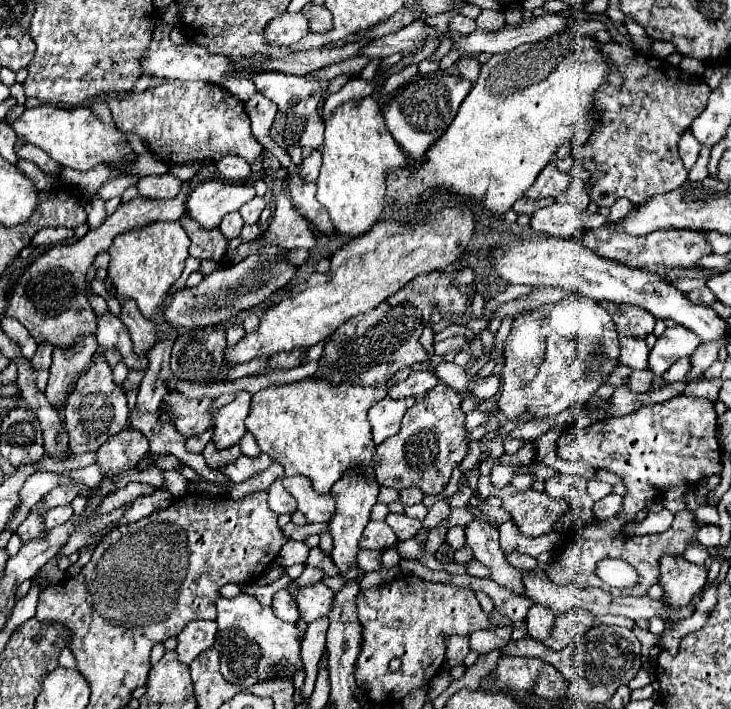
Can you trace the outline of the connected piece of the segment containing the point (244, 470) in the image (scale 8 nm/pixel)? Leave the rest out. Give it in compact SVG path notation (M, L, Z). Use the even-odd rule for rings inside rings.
M260 453L260 457L256 457L256 459L250 459L250 457L246 457L246 455L242 455L242 457L238 457L234 463L228 463L226 467L222 467L220 471L222 471L232 483L242 483L242 481L250 479L252 475L256 475L258 471L270 467L270 463L274 463L274 461L270 461L270 457L266 457L266 453Z

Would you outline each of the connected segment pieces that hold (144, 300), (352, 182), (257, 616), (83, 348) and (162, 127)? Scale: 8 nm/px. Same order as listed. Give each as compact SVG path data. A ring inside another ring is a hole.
M154 221L144 225L142 229L120 233L108 249L108 275L112 277L120 299L134 299L140 313L144 317L150 317L156 307L164 303L164 295L172 287L172 283L182 275L188 247L190 239L178 221Z
M376 95L338 105L332 117L324 121L324 125L324 163L316 181L318 201L328 209L336 231L348 237L364 235L386 209L386 171L396 167L408 167L408 159L386 129Z
M240 593L234 599L220 597L216 601L218 633L214 649L220 653L222 675L228 683L250 687L272 677L290 677L302 665L298 627L280 621L270 607L262 607L256 597Z
M82 335L72 347L52 351L50 379L44 391L50 403L58 403L68 397L72 379L84 371L84 367L90 363L90 357L94 355L96 349L98 349L96 337Z
M168 81L152 91L130 95L106 95L114 123L122 131L136 133L148 149L164 159L166 165L182 165L194 161L218 161L222 155L240 155L252 163L262 145L254 139L250 119L244 105L224 89L202 81Z

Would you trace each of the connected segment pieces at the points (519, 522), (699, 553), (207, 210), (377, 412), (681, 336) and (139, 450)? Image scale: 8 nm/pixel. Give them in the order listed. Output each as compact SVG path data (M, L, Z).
M512 485L498 489L504 507L512 515L518 531L526 537L540 537L552 533L554 523L568 511L564 499L550 499L546 493L536 489L518 491Z
M690 545L684 549L682 557L686 561L692 561L692 563L704 563L708 559L708 549L702 549L700 545Z
M206 179L194 187L188 199L188 213L204 229L220 225L222 217L230 211L238 211L244 203L256 197L254 185L250 183L228 183L224 179Z
M384 397L382 401L378 401L368 413L372 429L374 429L374 441L382 443L388 437L396 435L398 429L400 429L400 421L402 421L406 409L412 407L414 403L416 403L414 397L404 397L404 399Z
M674 325L666 329L664 335L658 337L654 349L650 351L650 359L648 359L650 371L662 377L662 373L666 373L676 359L690 357L698 345L700 345L698 335L690 333L686 327Z
M124 429L118 437L110 437L102 449L96 453L96 465L100 465L102 475L120 473L134 467L142 455L148 453L148 439L136 429Z

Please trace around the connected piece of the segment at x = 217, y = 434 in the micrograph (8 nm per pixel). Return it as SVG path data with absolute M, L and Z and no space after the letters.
M242 391L242 393L238 393L238 397L232 403L224 405L222 409L218 409L214 413L212 441L218 445L218 449L232 447L244 437L244 433L246 433L244 419L250 413L250 399L252 399L252 395Z

